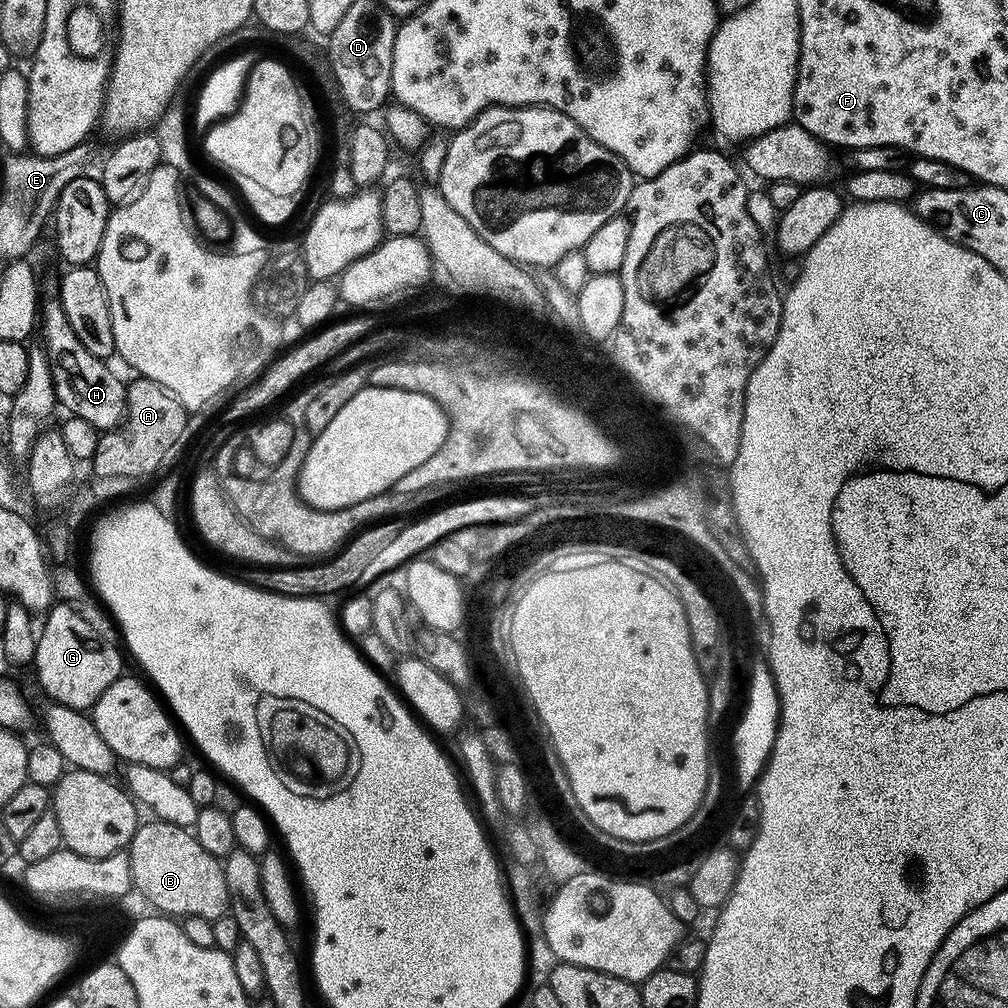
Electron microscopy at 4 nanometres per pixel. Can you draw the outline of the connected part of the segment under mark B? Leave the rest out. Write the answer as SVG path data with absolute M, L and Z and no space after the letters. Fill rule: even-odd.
M149 819L149 824L137 827L126 851L132 883L157 913L169 918L197 916L214 921L229 911L228 887L224 877L224 865L217 862L202 846L189 829L179 828L165 820Z

